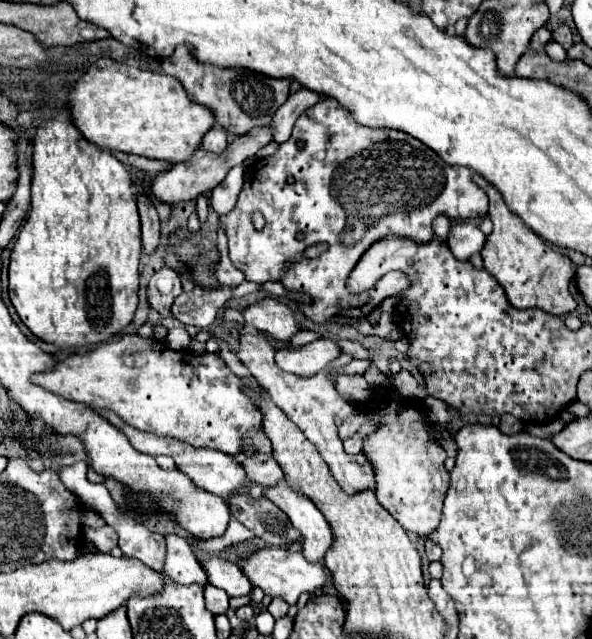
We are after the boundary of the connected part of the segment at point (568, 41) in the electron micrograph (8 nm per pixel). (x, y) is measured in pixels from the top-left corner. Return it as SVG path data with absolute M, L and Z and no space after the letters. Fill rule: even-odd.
M560 23L558 29L552 31L552 39L556 43L560 43L564 49L568 49L572 45L572 31L570 31L570 27L566 23Z

